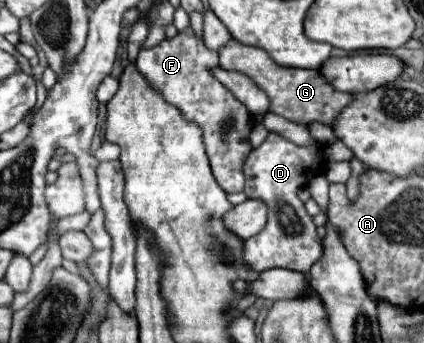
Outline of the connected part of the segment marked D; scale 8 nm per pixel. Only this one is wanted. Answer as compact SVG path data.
M270 133L266 137L266 141L258 147L252 149L248 155L248 161L244 163L244 175L246 175L246 189L244 193L248 195L248 199L262 199L268 205L268 223L262 229L262 233L258 233L256 237L246 239L246 247L244 247L244 259L246 263L256 269L256 271L266 271L272 267L284 267L284 269L292 269L292 271L300 271L300 273L308 273L308 269L322 257L324 247L322 247L322 239L316 233L316 225L312 221L312 217L306 213L304 203L296 197L298 187L302 187L304 183L308 183L312 177L316 177L324 167L324 153L320 145L312 145L312 147L300 147L290 143L288 139Z

